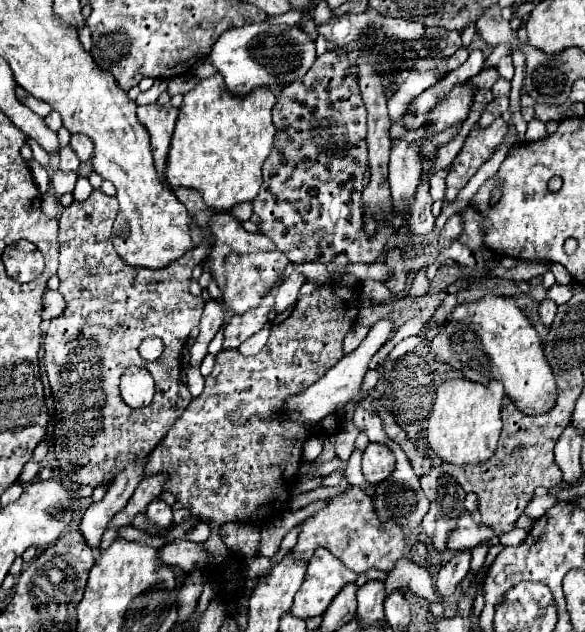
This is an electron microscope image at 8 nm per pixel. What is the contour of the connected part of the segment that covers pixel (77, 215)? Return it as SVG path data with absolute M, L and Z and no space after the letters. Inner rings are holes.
M94 190L94 192L90 194L88 200L84 200L84 202L76 202L76 200L74 200L68 208L62 210L62 214L60 214L60 232L58 232L58 244L60 244L60 266L58 266L60 288L58 288L58 292L66 298L66 310L64 310L58 318L54 318L54 320L50 322L50 328L48 328L46 336L44 336L44 370L46 370L46 374L48 374L48 382L50 382L50 388L52 388L54 410L56 410L56 424L54 424L54 434L56 434L56 436L54 436L54 444L52 444L52 456L54 456L56 464L60 466L60 472L58 472L58 474L60 474L60 480L70 480L70 482L78 482L78 484L90 484L90 486L94 486L94 488L100 486L102 480L104 480L108 474L114 478L114 476L116 476L120 470L124 470L128 464L132 464L132 462L142 462L142 460L148 456L148 452L166 436L166 432L174 426L174 422L180 418L182 410L184 410L184 408L190 404L190 400L192 400L188 388L186 388L184 384L180 384L180 368L182 368L182 366L180 366L180 354L182 354L182 350L184 350L184 346L186 346L186 340L188 340L190 330L192 330L194 326L198 326L198 322L200 322L200 318L202 318L204 300L202 300L200 296L192 296L190 290L188 290L188 284L190 284L194 266L200 264L202 258L206 258L208 252L210 252L210 242L202 242L202 246L196 246L194 250L190 250L188 254L184 254L180 260L172 262L170 266L166 266L166 268L162 268L162 270L146 270L146 268L126 266L126 262L122 262L122 258L118 256L118 252L116 252L114 246L112 246L112 224L114 224L114 218L116 218L116 210L118 210L116 198L114 198L114 196L106 196L106 194L100 192L100 190ZM148 336L158 336L158 338L162 338L162 342L164 342L164 354L162 354L158 360L154 360L154 362L146 362L146 360L142 360L140 354L138 354L140 342L142 342L144 338L148 338ZM132 364L144 366L144 368L152 374L152 378L156 380L156 394L154 394L152 404L146 406L146 408L138 408L138 410L128 408L128 406L122 402L122 398L120 398L120 388L118 388L118 384L120 384L120 374L122 374L126 368L130 368Z

